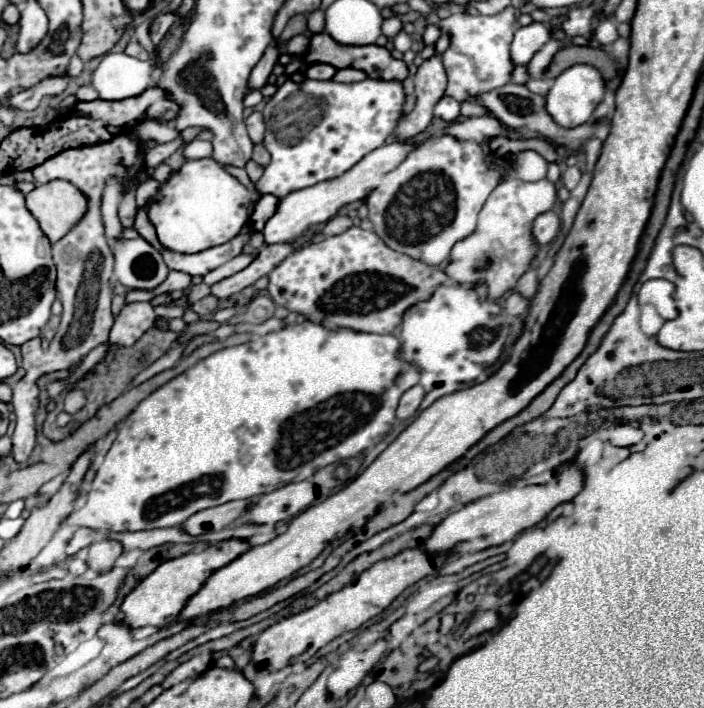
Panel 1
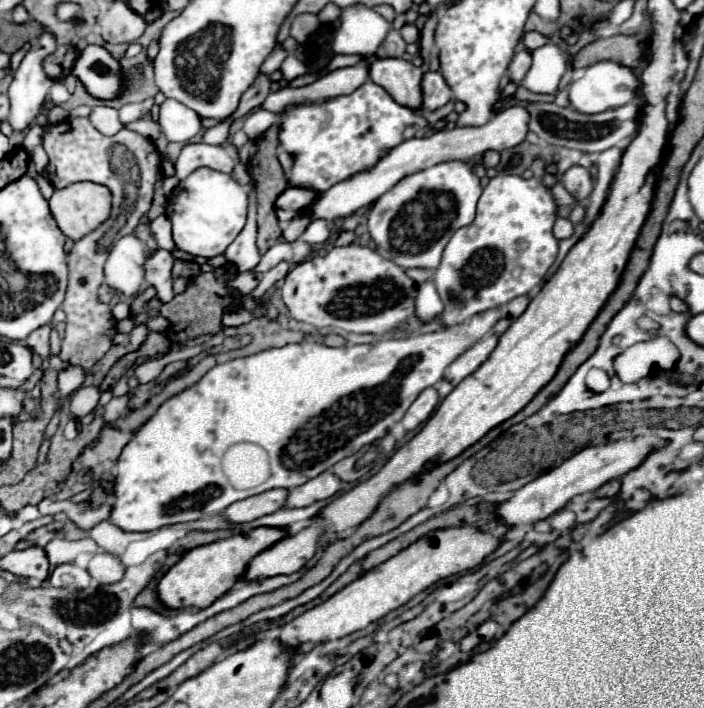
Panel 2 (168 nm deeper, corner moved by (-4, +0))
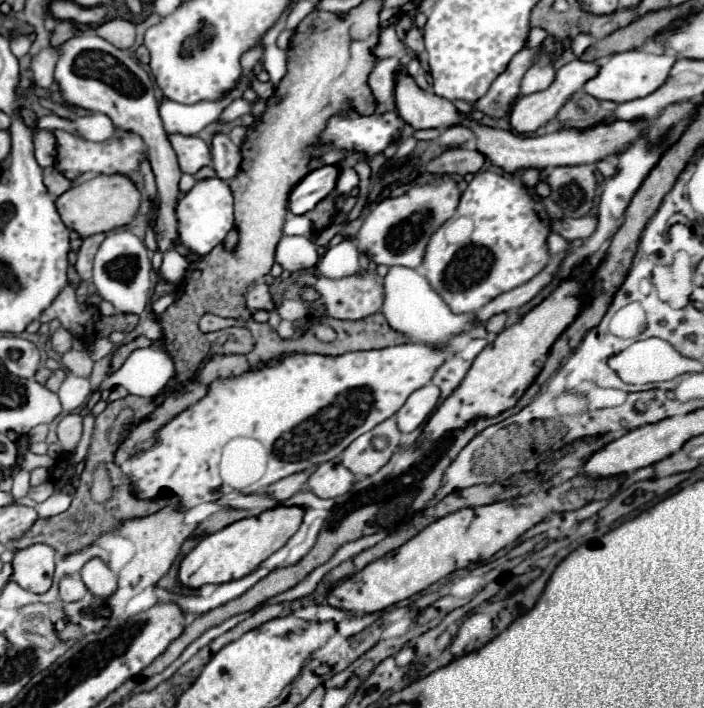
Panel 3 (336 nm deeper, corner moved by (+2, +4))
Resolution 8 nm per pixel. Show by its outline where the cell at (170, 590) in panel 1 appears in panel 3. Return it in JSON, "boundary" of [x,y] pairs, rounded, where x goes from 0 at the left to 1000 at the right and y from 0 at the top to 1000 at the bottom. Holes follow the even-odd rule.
{"boundary":[[[392,715],[386,720],[372,723],[366,732],[347,732],[313,751],[304,751],[281,766],[281,771],[267,780],[253,802],[253,822],[261,831],[284,831],[290,825],[318,825],[327,819],[338,819],[358,805],[366,802],[384,782],[398,777],[429,740],[429,720],[420,715]]]}

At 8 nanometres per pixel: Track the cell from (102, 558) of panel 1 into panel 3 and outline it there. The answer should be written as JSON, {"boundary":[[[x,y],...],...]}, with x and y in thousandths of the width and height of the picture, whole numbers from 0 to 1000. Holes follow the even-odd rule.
{"boundary":[[[131,788],[128,794],[119,797],[119,802],[114,805],[114,814],[122,825],[122,831],[134,839],[134,842],[156,842],[165,833],[165,811],[153,802],[151,794],[145,794],[142,788]]]}

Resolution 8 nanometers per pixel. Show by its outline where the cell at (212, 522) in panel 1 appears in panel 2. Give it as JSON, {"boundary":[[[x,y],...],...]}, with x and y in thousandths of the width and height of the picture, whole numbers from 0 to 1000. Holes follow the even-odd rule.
{"boundary":[[[389,689],[389,692],[378,692],[372,698],[364,698],[364,701],[355,701],[355,703],[347,703],[341,709],[332,709],[327,712],[315,726],[332,737],[332,740],[344,740],[344,737],[358,737],[369,729],[378,729],[378,726],[386,726],[392,723],[395,718],[403,715],[409,703],[409,692],[398,692],[398,689]]]}

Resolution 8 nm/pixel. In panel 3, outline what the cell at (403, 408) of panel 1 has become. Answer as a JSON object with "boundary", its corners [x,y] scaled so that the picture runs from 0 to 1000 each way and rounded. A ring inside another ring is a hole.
{"boundary":[[[616,542],[588,551],[580,559],[577,571],[563,582],[563,599],[565,599],[568,610],[585,610],[585,607],[597,605],[608,593],[614,579],[619,576],[622,562],[625,562],[622,545],[616,545]]]}

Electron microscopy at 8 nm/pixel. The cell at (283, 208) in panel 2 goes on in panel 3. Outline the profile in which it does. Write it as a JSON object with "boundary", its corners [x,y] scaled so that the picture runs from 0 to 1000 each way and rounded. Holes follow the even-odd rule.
{"boundary":[[[457,234],[435,246],[409,277],[409,299],[435,302],[474,268],[474,234]]]}

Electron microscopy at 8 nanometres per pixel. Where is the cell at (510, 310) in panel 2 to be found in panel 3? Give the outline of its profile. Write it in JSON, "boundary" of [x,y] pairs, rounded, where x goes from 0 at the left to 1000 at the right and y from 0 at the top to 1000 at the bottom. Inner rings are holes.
{"boundary":[[[713,441],[713,444],[705,444],[702,449],[696,449],[696,455],[690,455],[690,466],[696,472],[707,472],[716,460],[719,460],[719,452],[722,452],[722,444]]]}

